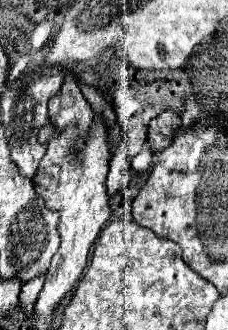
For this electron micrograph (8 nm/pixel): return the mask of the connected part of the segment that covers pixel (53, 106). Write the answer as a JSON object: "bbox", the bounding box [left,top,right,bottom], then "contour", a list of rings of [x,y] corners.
{"bbox":[48,74,94,140],"contour":[[[68,74],[60,92],[48,102],[48,116],[54,124],[56,132],[64,132],[64,128],[76,128],[76,140],[86,140],[90,134],[90,126],[94,124],[94,112],[88,100],[82,96],[78,82]]]}

